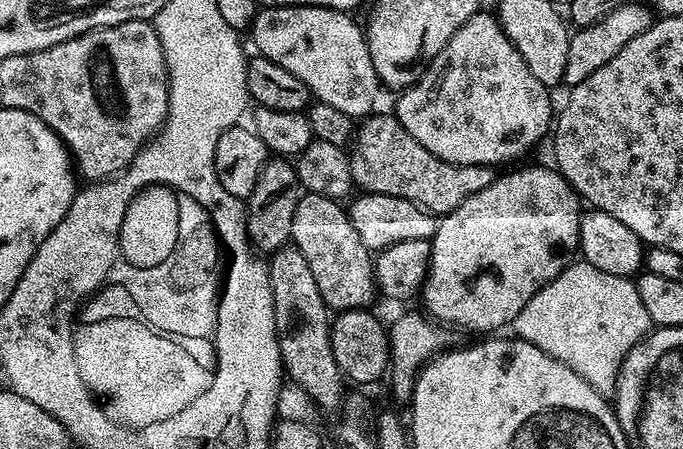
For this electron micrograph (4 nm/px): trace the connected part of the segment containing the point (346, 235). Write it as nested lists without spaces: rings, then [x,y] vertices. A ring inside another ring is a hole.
[[[313,192],[303,193],[294,212],[291,228],[291,241],[302,254],[314,273],[314,282],[318,282],[318,294],[322,294],[324,305],[337,313],[350,312],[355,308],[367,309],[377,299],[378,283],[374,256],[356,230],[349,211],[339,201],[326,198]]]

